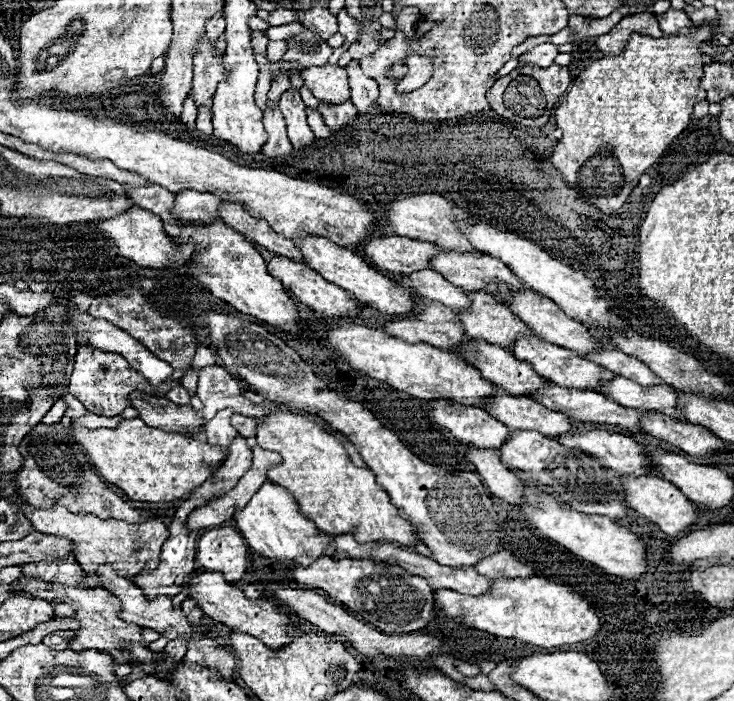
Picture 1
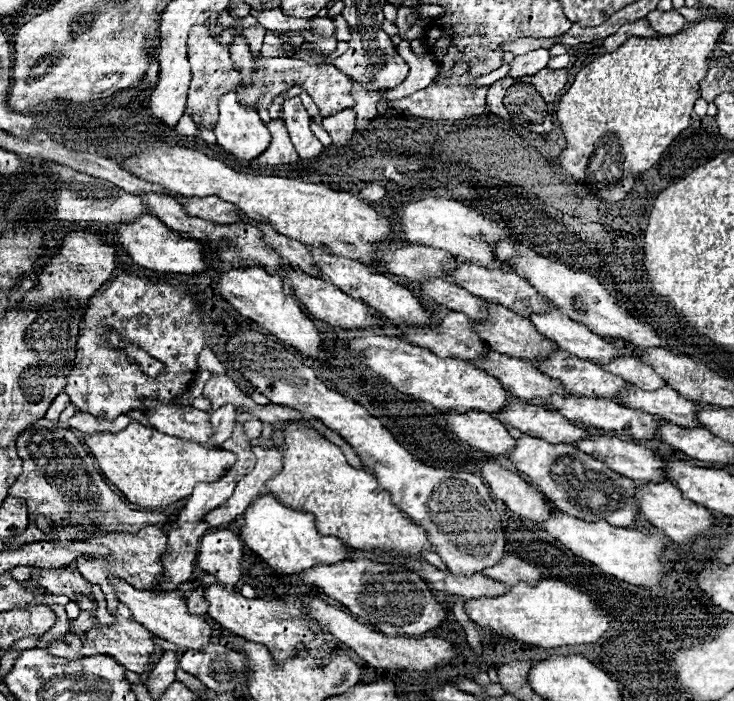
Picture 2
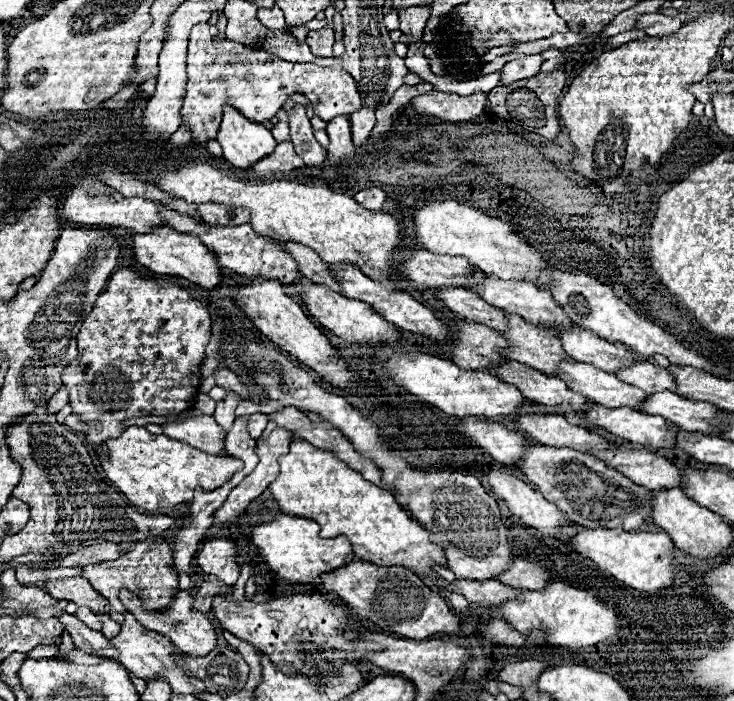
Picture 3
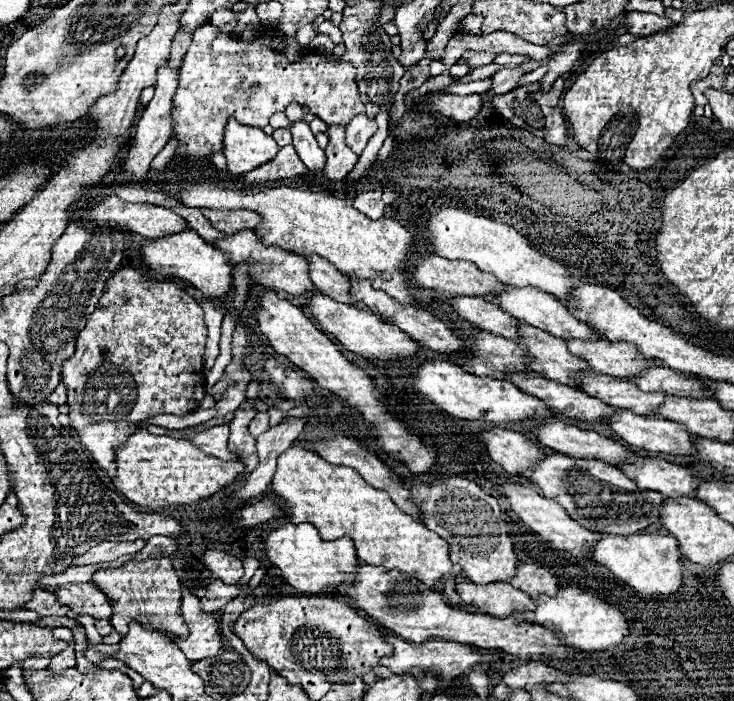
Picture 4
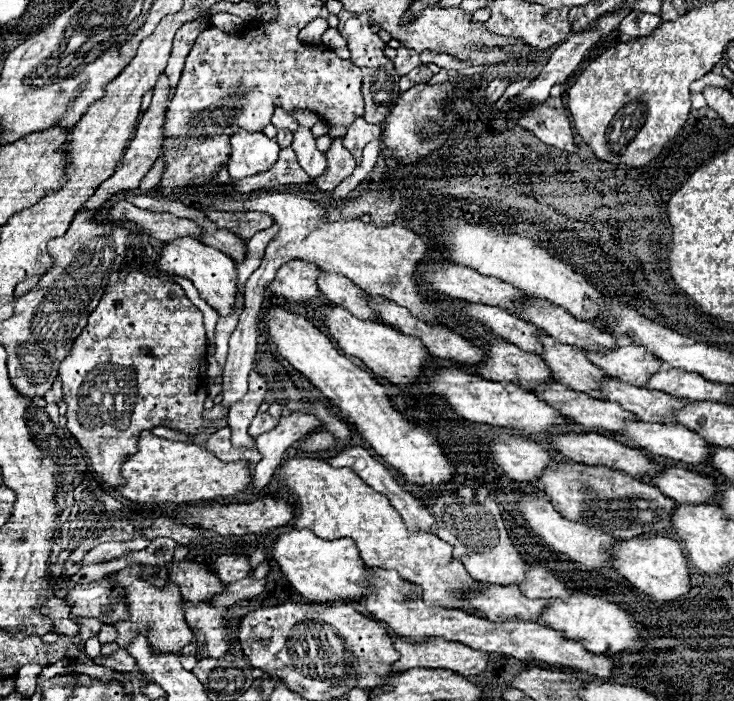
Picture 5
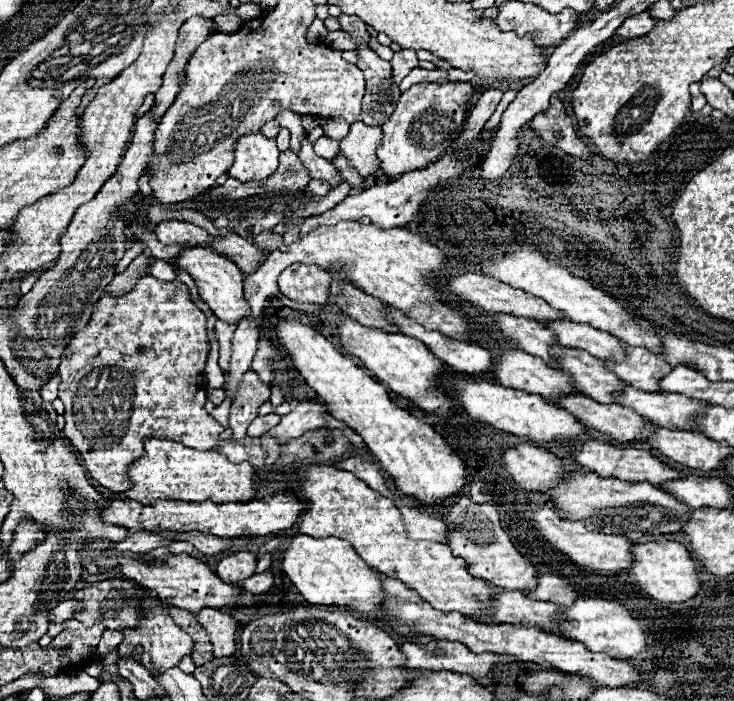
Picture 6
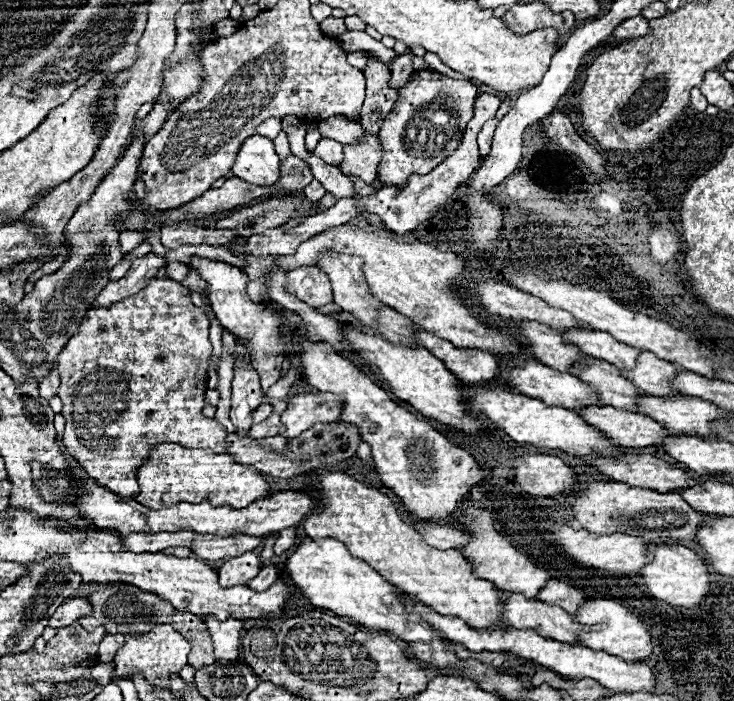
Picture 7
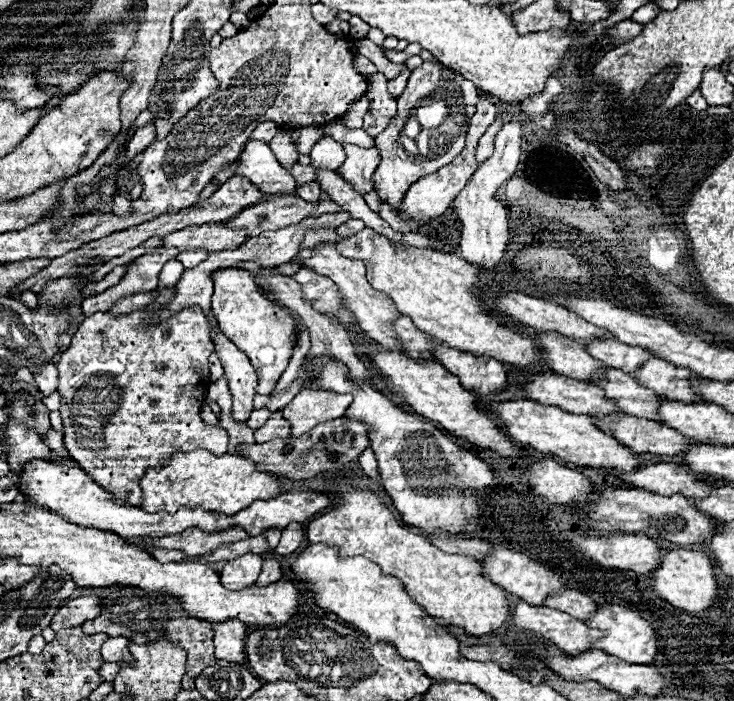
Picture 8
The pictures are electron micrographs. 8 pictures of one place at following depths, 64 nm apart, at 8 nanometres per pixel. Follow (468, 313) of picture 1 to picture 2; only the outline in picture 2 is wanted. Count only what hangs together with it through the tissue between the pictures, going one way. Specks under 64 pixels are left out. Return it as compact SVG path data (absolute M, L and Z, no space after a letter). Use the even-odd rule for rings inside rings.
M486 300L486 312L486 320L474 322L472 328L482 340L488 340L490 348L498 350L500 354L534 360L540 356L540 352L556 348L554 342L536 332L528 318L518 316L506 306Z

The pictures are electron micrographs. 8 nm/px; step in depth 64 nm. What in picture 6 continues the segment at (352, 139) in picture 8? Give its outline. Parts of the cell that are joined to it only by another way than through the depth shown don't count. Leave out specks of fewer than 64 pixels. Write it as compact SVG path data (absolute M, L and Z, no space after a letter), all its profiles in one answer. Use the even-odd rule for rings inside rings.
M322 120L322 128L324 128L324 136L328 136L332 140L338 140L338 142L344 136L348 136L348 132L350 132L350 124L340 122L340 120Z

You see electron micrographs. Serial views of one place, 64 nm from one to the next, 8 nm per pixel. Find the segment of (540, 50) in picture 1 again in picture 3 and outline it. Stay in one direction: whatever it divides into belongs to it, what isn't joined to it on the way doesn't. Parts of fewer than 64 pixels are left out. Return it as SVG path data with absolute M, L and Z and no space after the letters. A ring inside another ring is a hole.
M530 54L524 56L522 60L512 60L502 68L502 78L500 84L510 84L512 80L524 80L528 76L536 76L536 72L540 72L544 58L542 54Z

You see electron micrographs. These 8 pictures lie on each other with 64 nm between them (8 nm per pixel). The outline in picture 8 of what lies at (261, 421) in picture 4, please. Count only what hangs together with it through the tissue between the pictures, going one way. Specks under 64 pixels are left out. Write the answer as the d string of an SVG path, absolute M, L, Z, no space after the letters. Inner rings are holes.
M272 412L272 416L268 418L268 422L264 426L260 426L258 430L254 430L254 438L256 442L264 442L264 440L272 440L274 436L290 436L290 428L288 422L280 416L280 412Z

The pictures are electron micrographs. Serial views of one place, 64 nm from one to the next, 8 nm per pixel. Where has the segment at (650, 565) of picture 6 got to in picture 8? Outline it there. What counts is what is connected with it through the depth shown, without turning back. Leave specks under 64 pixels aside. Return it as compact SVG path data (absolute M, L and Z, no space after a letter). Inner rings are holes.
M684 548L668 550L662 556L660 566L656 570L652 570L650 578L654 582L656 596L660 596L662 600L666 600L672 606L682 608L686 612L702 612L704 608L712 606L712 602L716 600L718 584L714 580L714 570L712 570L710 558L704 552L692 552L692 550L684 550Z

